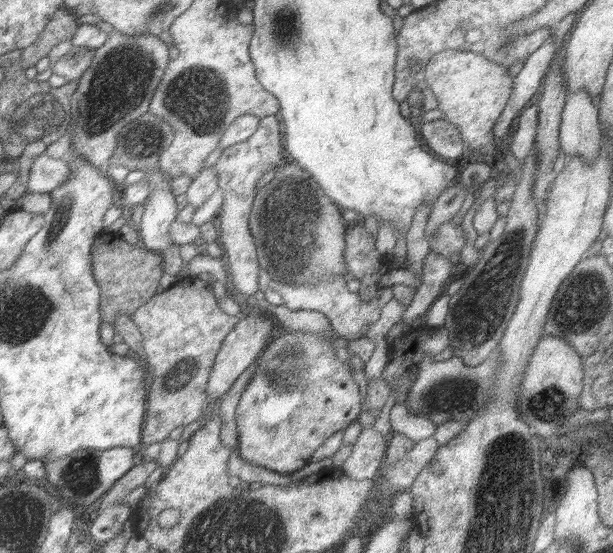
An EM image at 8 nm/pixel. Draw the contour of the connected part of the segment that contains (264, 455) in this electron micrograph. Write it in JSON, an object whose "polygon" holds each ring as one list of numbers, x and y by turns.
{"polygon":[[287,330,283,336,275,336,267,350,261,354,261,364,247,386,247,392,237,408,239,426,239,450,243,458,261,468,275,470,283,476,291,476,311,462,311,454,321,448,335,432,343,432,363,410,359,400,357,384,353,382,353,372,343,360,341,352,333,350,331,340,303,330]]}

